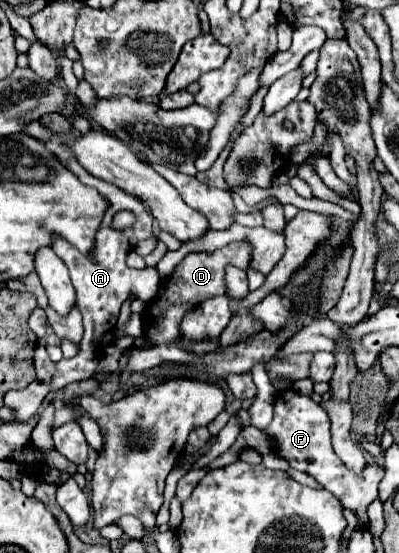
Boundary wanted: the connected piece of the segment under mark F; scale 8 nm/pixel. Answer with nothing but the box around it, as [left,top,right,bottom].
[265,390,383,528]

